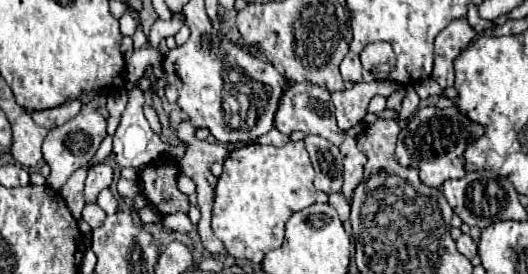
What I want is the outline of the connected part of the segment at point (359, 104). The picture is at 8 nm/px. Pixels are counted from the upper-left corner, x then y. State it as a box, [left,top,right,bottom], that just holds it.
[331,80,401,130]

